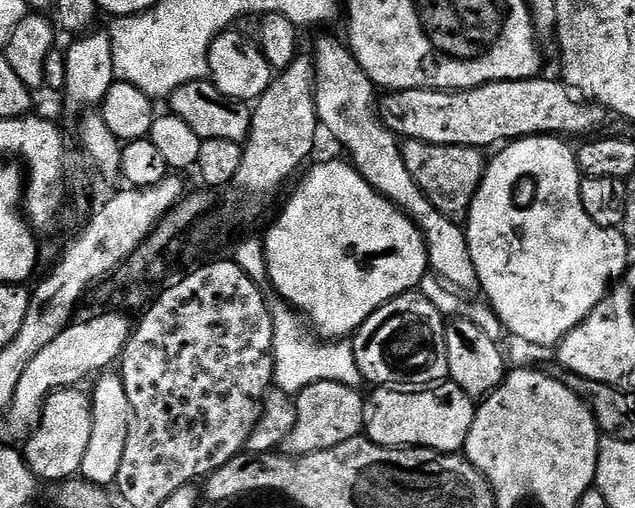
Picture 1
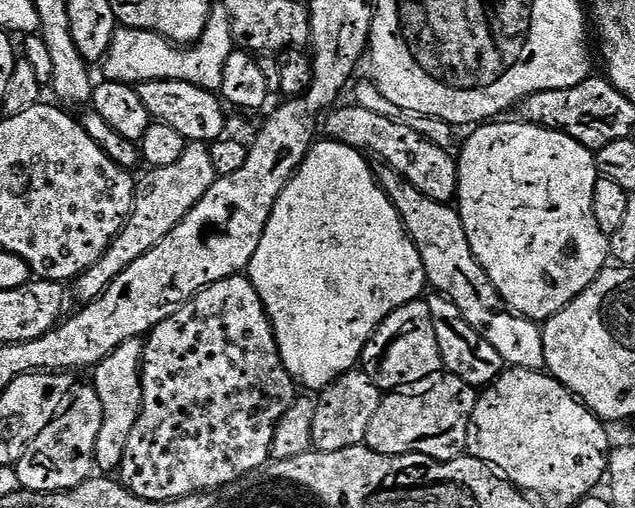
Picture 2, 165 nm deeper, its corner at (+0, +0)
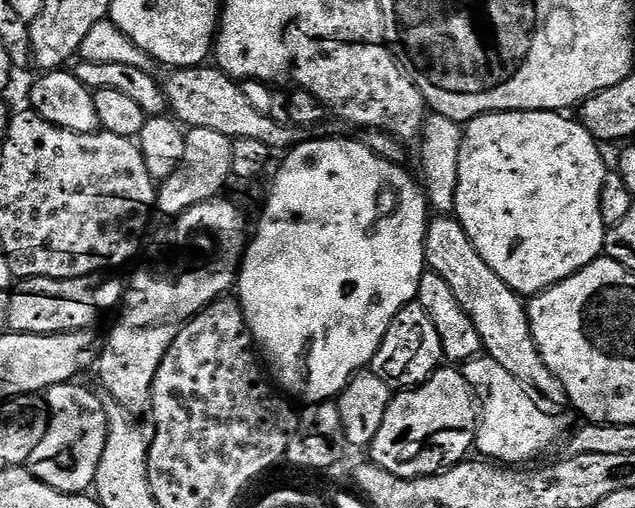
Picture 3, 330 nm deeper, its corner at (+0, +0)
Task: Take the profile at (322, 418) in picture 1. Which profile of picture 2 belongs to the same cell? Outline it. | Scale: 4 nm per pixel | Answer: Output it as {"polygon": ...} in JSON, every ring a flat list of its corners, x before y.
{"polygon":[[353,370,339,376,331,386,315,397,312,448,317,452,333,452,364,444,366,430,370,430,370,422,381,399,381,388,364,371]]}

